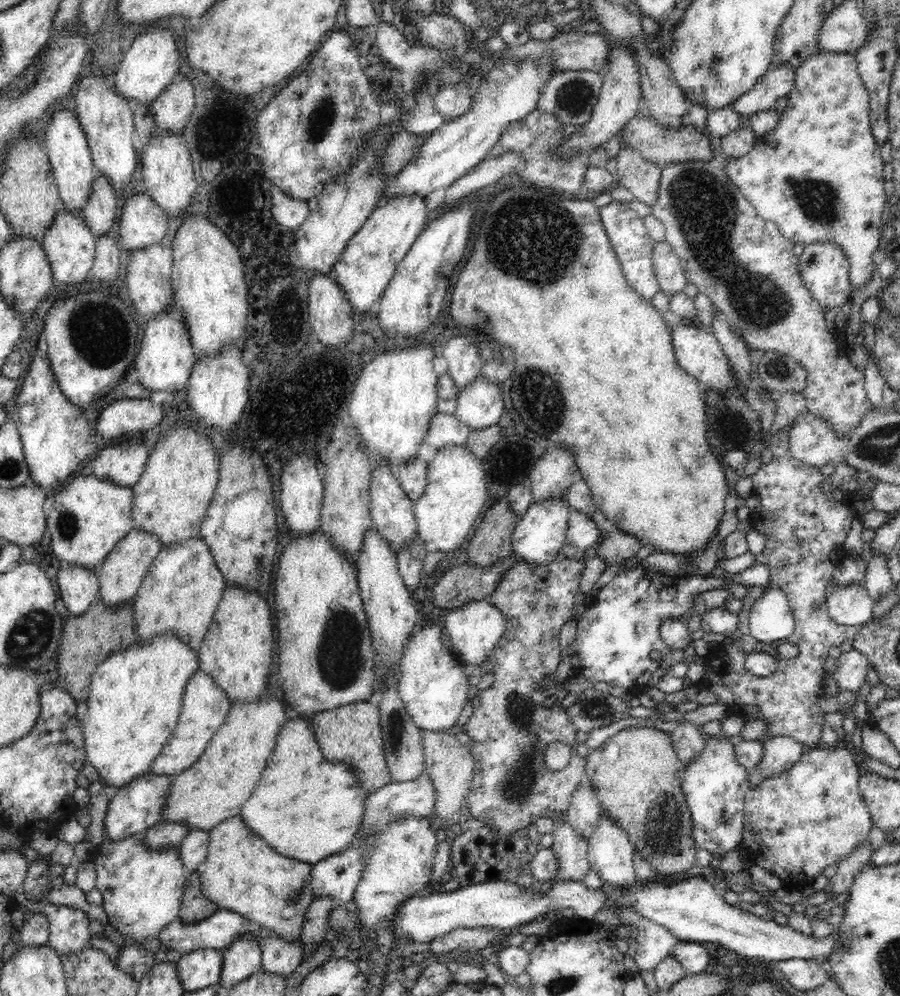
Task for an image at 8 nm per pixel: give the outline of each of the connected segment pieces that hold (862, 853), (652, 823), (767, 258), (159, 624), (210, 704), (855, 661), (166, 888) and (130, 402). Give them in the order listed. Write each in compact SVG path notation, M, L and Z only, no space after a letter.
M868 840L860 842L858 848L850 853L848 858L837 864L837 873L829 878L828 883L824 886L823 891L829 896L829 899L835 899L838 894L848 891L854 882L854 877L871 860L871 854L874 851Z
M628 728L606 740L597 749L590 750L584 760L584 774L598 795L603 815L617 822L628 835L635 852L649 862L653 872L678 874L698 864L696 852L699 848L692 837L692 817L681 788L683 764L677 757L670 734L652 728Z
M714 159L668 163L662 170L657 196L651 212L664 224L665 240L680 259L687 282L695 284L713 302L751 350L782 353L804 367L806 388L802 393L807 410L828 422L837 436L852 432L872 406L864 389L864 373L848 358L850 345L840 340L841 332L828 331L824 309L813 299L798 272L800 257L793 253L794 244L782 236L774 222L758 215Z
M200 536L163 547L133 598L134 642L144 644L154 636L173 634L188 644L192 653L199 653L225 588L223 574Z
M196 671L184 690L181 712L176 729L152 763L150 772L160 776L176 776L192 766L208 746L213 734L226 722L231 702L226 693L216 687L214 679L206 672Z
M850 650L841 654L837 659L837 668L833 673L836 685L842 691L857 693L864 684L870 662L858 650Z
M143 831L136 836L126 836L118 842L106 840L106 850L98 850L94 864L96 864L95 889L103 896L104 912L108 915L110 926L114 926L120 935L124 937L125 944L121 947L116 956L115 965L132 977L134 980L142 980L142 976L157 963L156 956L150 949L144 947L144 942L154 940L163 930L166 924L174 922L179 918L182 906L182 896L184 885L189 876L189 872L180 860L179 844L174 848L164 848L163 850L150 850L141 839Z
M124 398L124 400L114 400L108 404L96 422L96 433L102 435L106 440L116 436L126 436L132 434L142 438L142 435L148 430L152 430L157 424L160 424L164 412L162 405L155 404L151 399Z

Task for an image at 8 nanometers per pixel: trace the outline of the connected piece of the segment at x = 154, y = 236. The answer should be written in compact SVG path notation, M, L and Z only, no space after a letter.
M146 193L128 199L120 216L120 244L129 253L165 243L168 215Z

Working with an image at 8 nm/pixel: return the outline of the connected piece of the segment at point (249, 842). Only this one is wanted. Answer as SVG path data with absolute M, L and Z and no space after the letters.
M238 815L220 822L209 831L208 854L201 869L200 882L204 898L214 902L218 909L236 911L240 916L274 931L276 937L292 942L301 938L304 915L314 898L309 884L311 870L312 865L307 862L278 854L265 840L256 836Z

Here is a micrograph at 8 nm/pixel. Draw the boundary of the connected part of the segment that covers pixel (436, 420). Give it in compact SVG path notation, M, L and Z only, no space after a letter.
M438 411L431 418L424 442L438 450L448 445L466 445L469 434L470 428L462 424L455 414Z

